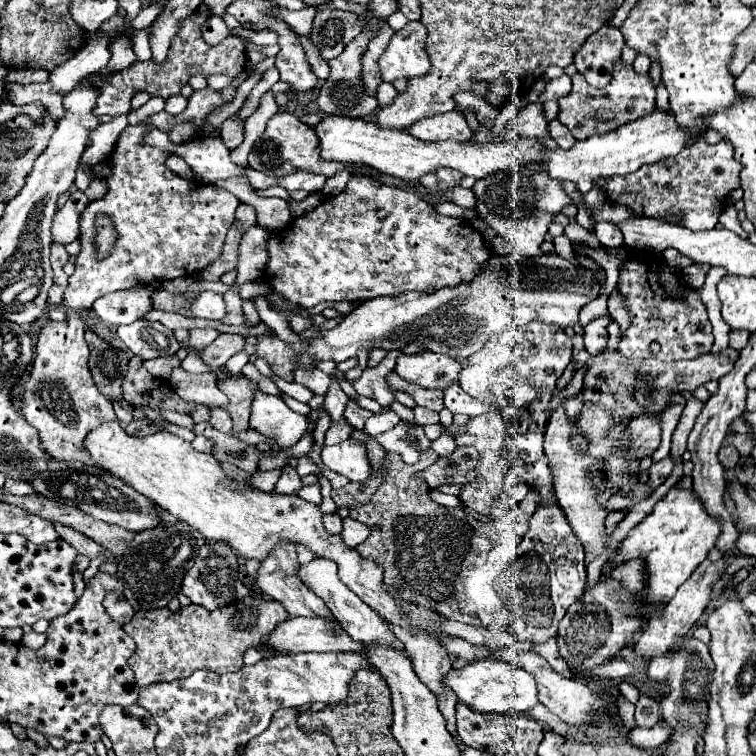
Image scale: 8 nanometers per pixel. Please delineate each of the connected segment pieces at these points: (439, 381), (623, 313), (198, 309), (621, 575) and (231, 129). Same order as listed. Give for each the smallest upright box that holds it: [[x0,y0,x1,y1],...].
[[394,352,462,390],[607,290,630,338],[190,292,228,320],[610,560,646,592],[221,115,244,150]]

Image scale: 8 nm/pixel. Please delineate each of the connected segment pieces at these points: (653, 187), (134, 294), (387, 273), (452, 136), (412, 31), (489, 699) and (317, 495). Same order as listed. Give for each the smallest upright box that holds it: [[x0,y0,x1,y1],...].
[[594,142,742,230],[92,286,154,324],[264,174,490,308],[408,110,472,142],[378,22,430,82],[442,660,538,714],[300,484,322,506]]

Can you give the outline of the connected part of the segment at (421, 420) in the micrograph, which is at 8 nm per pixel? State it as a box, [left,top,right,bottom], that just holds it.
[414,406,438,426]

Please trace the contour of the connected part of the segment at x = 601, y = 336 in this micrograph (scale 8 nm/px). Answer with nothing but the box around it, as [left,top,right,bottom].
[584,316,608,354]

